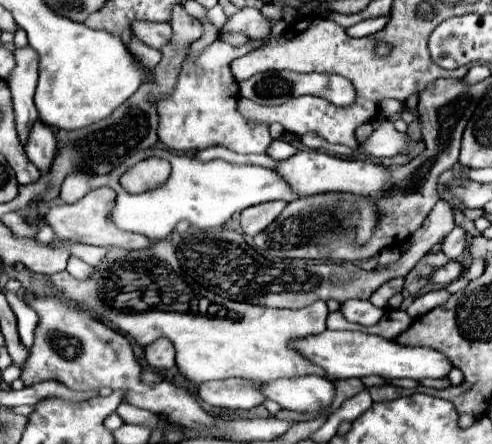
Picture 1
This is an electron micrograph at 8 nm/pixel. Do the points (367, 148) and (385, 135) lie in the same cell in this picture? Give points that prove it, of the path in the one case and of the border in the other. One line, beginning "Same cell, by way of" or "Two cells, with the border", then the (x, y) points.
Same cell, by way of (376, 141)

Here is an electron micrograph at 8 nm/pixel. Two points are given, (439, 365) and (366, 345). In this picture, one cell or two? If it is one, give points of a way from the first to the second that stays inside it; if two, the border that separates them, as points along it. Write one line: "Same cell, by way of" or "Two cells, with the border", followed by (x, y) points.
Same cell, by way of (423, 362)

